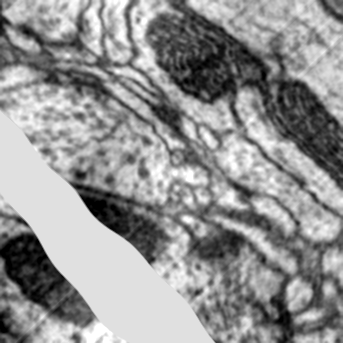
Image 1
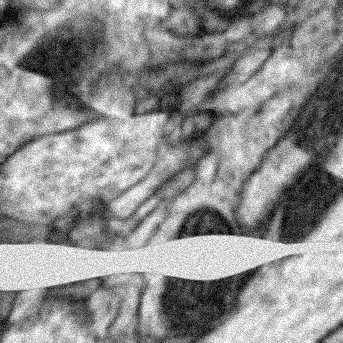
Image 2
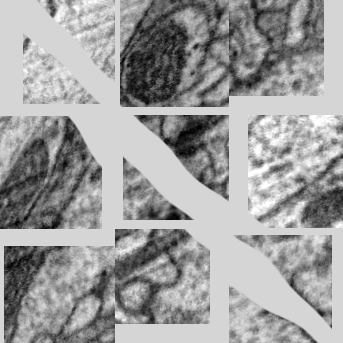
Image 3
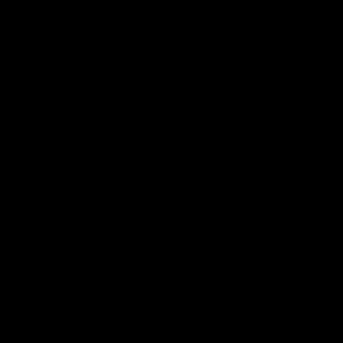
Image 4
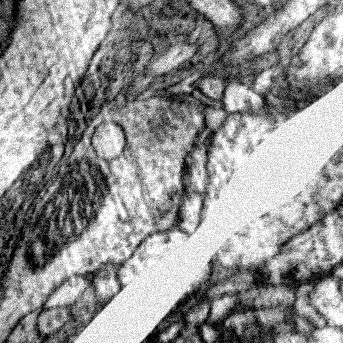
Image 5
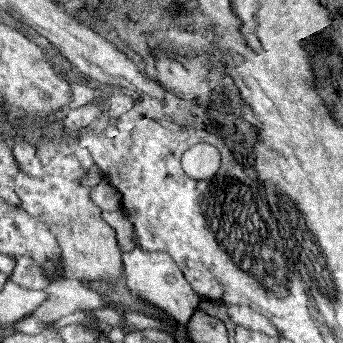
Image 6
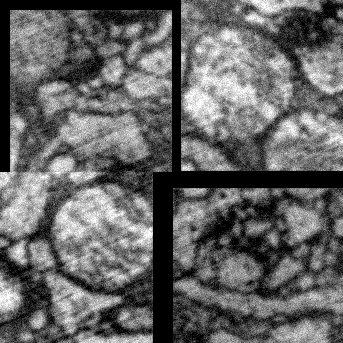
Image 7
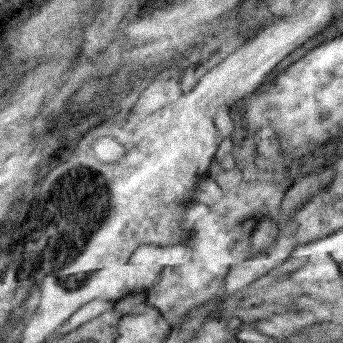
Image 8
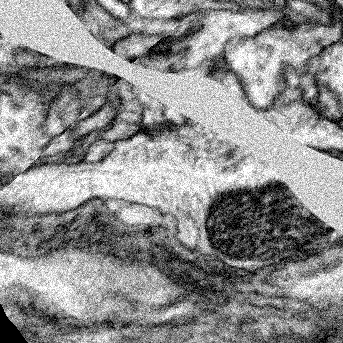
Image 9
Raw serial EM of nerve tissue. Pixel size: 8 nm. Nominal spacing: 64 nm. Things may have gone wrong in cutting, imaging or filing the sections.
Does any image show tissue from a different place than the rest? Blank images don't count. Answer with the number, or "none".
7

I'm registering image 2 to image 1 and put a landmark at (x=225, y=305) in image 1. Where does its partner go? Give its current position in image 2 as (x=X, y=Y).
(x=203, y=7)

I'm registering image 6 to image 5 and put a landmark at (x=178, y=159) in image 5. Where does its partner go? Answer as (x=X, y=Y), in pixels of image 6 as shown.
(x=130, y=184)

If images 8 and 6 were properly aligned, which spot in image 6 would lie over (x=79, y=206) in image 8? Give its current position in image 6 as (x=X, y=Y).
(x=227, y=214)

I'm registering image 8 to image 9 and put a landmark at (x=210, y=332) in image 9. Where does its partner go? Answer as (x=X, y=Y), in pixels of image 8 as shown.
(x=20, y=100)

